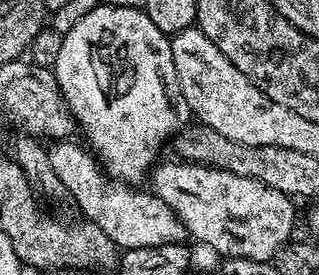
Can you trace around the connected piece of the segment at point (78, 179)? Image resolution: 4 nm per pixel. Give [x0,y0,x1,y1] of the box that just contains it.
[47,139,189,250]

